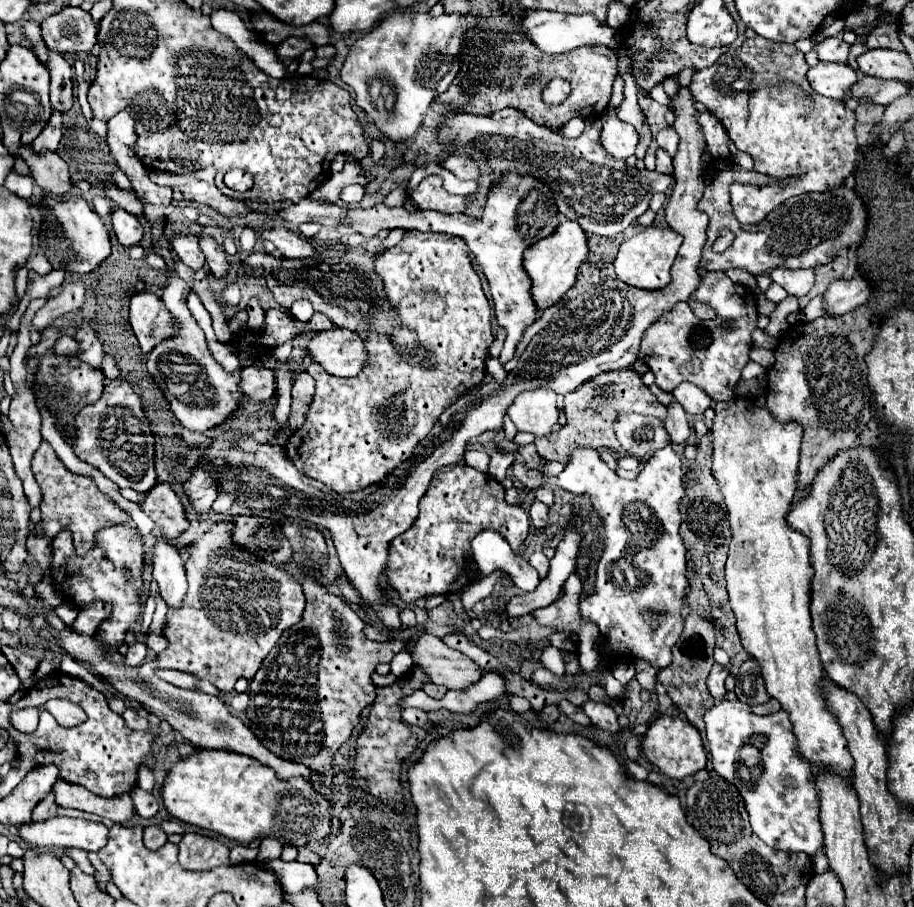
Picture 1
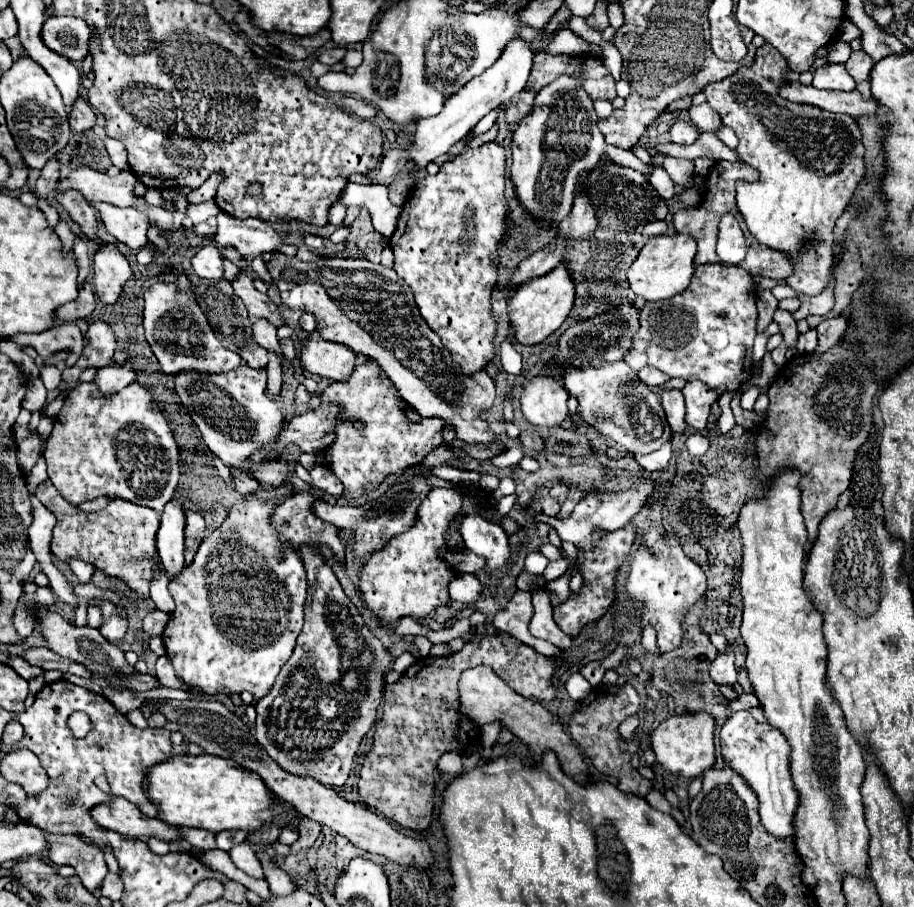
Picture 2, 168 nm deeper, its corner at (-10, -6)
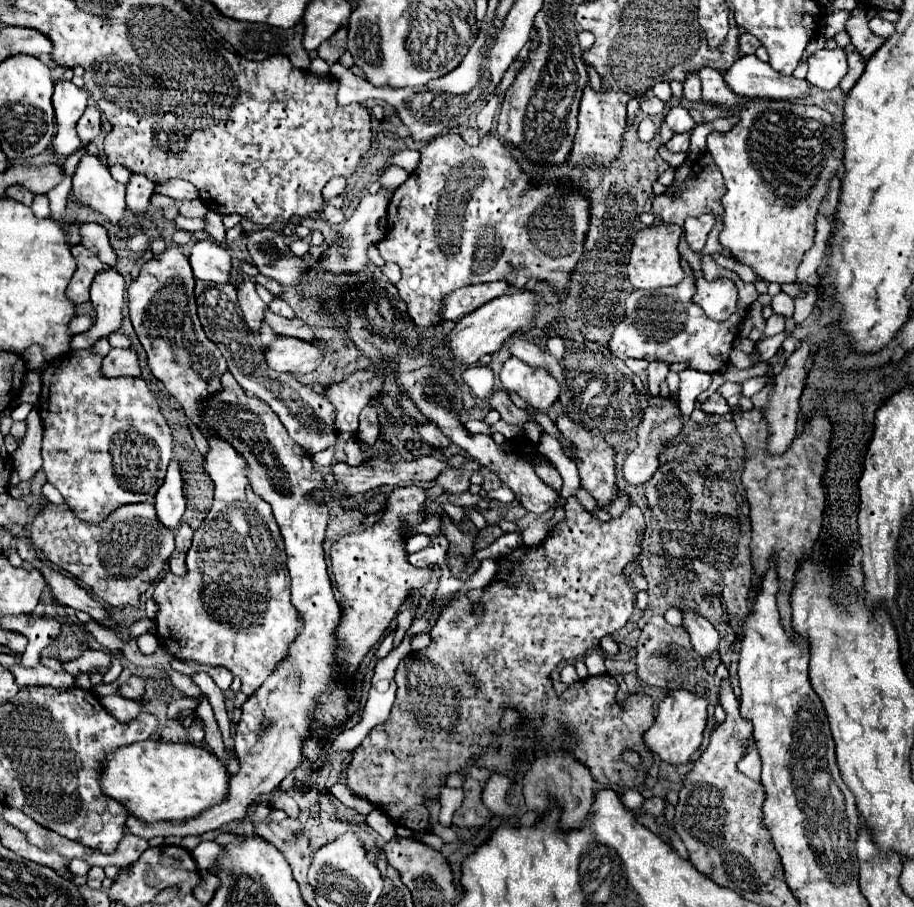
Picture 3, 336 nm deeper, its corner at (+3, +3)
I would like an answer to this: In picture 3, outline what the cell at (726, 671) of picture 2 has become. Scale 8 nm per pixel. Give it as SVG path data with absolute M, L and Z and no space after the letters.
M681 607L681 613L683 613L683 627L691 637L691 643L695 647L695 651L701 657L711 655L719 645L719 633L715 631L715 627L705 617L697 615L691 609Z

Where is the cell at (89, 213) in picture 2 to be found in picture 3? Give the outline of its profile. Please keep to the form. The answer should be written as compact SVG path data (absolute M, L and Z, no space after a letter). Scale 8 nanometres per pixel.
M85 223L81 225L81 237L83 237L83 245L87 249L91 249L93 253L97 253L99 261L111 269L115 269L117 265L117 253L113 249L113 245L109 243L109 235L107 235L107 229L97 225L97 223Z

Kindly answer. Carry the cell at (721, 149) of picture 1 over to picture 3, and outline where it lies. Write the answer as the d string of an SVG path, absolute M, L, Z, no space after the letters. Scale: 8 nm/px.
M687 73L685 81L683 81L683 87L685 87L685 97L687 97L689 101L699 101L699 99L701 99L699 73Z

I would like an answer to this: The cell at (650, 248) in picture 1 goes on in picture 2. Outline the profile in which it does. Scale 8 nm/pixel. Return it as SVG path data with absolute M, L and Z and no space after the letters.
M664 234L650 238L626 272L632 292L644 300L666 300L684 292L694 274L694 254L696 254L696 242L692 236Z

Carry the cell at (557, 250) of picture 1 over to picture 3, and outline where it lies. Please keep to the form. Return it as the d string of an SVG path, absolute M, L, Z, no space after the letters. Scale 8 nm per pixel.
M517 291L513 295L503 295L497 297L489 303L485 303L483 307L479 307L477 311L469 313L467 317L459 319L455 329L445 337L447 347L451 351L451 361L455 365L473 365L477 363L477 359L485 353L495 353L501 349L501 345L513 335L517 333L521 327L525 327L527 323L533 321L537 305L535 305L537 295L529 293L529 291Z

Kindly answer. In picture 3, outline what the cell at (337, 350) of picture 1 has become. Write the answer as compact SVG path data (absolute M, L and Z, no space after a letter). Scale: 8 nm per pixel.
M277 337L265 349L265 361L273 371L279 373L311 373L321 361L321 351L295 337Z

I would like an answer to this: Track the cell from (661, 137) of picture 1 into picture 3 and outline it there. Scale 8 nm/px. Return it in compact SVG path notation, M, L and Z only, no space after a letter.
M673 107L667 115L665 115L665 123L675 131L675 133L685 133L691 131L695 127L695 121L691 119L689 111L685 107Z

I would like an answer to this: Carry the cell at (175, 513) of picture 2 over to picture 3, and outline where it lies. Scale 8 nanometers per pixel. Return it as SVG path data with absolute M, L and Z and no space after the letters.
M177 461L169 463L165 483L159 487L155 497L155 509L159 521L169 527L177 529L181 525L181 517L185 513L185 497L183 497L183 479Z

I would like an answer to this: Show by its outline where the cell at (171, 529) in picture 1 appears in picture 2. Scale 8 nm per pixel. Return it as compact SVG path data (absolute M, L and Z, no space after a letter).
M184 510L184 516L188 518L188 526L184 528L184 542L186 542L186 564L192 562L202 538L204 538L204 518L202 514L194 510Z

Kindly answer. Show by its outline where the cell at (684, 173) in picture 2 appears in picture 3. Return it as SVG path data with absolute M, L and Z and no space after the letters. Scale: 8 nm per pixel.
M687 131L687 133L677 133L671 141L665 143L665 147L667 147L671 153L677 153L677 151L687 153L687 151L689 151L689 139L691 139L691 131Z

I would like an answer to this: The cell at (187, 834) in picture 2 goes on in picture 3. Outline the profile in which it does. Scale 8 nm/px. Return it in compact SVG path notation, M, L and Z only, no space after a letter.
M203 841L191 851L191 857L197 863L197 869L205 871L209 863L215 861L215 857L219 857L219 851L221 851L221 845L217 845L215 841Z

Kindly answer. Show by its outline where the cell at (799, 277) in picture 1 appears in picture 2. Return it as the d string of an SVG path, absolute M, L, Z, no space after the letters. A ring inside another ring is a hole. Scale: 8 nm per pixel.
M764 44L756 50L752 66L742 66L738 74L706 84L704 96L708 98L708 104L720 114L724 126L730 126L736 132L740 140L736 148L740 162L746 162L760 172L758 182L739 182L736 186L736 205L748 230L760 244L784 250L794 258L794 274L788 276L790 288L794 288L798 294L818 296L826 290L832 278L830 268L834 264L834 222L846 210L856 186L866 174L864 144L862 132L850 114L832 114L816 106L800 106L780 98L780 82L788 82L786 74L790 72L792 70L788 70L784 56L774 46ZM806 240L810 246L804 246Z

